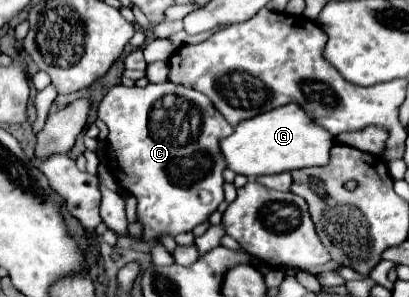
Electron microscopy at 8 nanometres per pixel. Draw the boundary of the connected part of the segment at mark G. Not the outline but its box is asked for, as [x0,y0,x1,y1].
[220,103,332,179]

